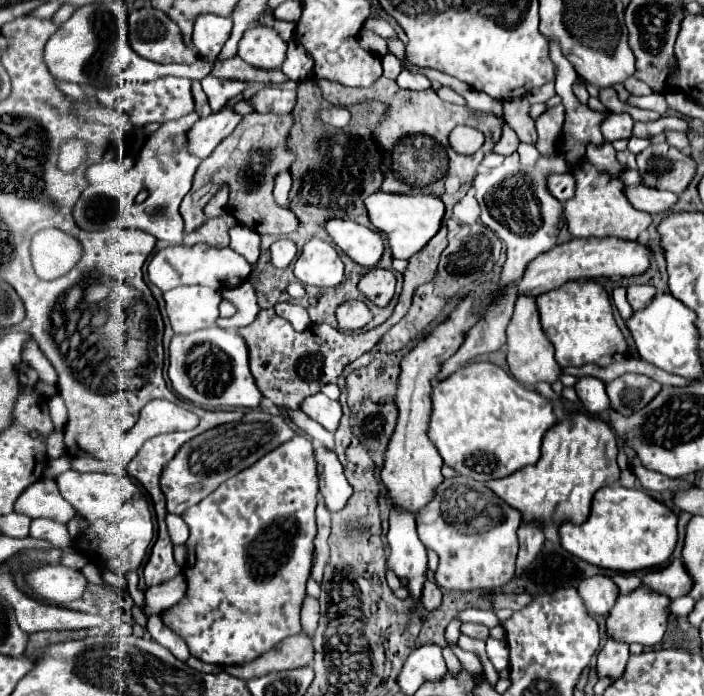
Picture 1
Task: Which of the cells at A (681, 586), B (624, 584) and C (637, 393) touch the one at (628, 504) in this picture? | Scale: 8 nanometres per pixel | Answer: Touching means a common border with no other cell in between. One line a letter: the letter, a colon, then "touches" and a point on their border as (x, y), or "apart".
A: touches (661, 566)
B: touches (623, 573)
C: apart

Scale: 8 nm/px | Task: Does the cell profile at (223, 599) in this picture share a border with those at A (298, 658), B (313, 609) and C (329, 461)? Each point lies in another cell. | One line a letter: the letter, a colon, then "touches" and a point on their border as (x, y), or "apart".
A: touches (262, 653)
B: touches (300, 613)
C: touches (317, 471)

